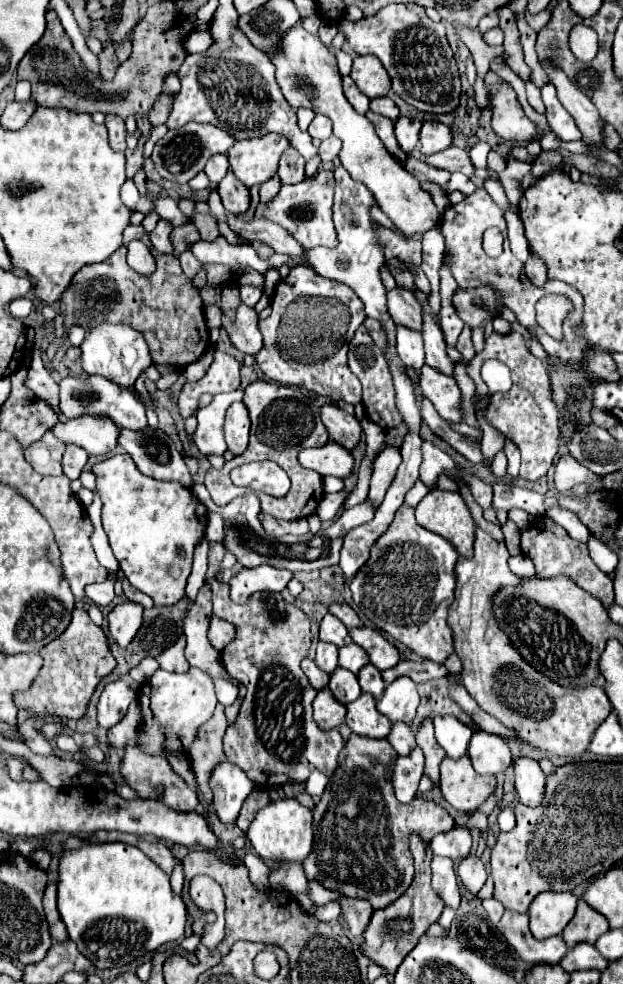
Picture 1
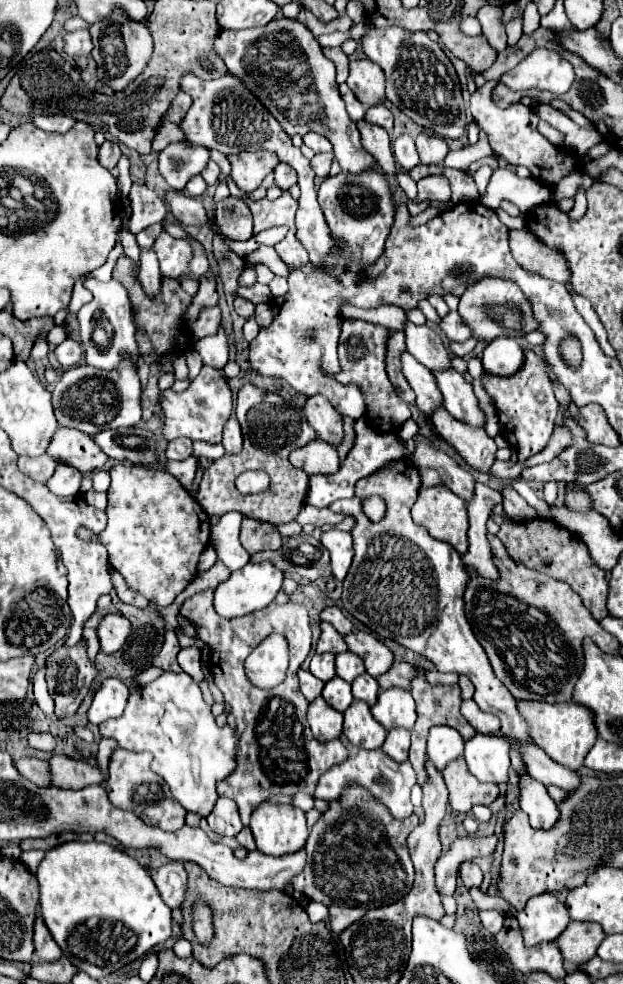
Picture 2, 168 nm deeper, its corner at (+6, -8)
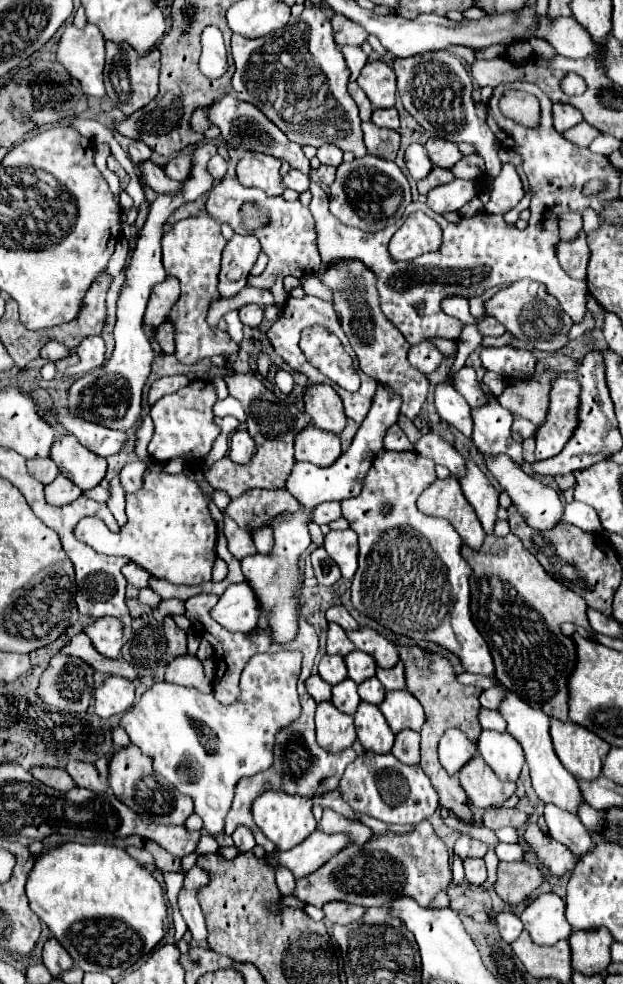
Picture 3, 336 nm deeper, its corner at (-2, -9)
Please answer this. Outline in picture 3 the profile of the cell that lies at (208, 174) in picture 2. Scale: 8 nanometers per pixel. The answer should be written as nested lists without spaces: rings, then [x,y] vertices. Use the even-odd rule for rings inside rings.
[[[214,155],[214,157],[210,159],[210,163],[208,163],[208,169],[210,169],[212,177],[220,181],[220,179],[222,179],[222,177],[226,175],[226,169],[228,169],[228,163],[226,163],[226,159],[224,159],[222,155]]]

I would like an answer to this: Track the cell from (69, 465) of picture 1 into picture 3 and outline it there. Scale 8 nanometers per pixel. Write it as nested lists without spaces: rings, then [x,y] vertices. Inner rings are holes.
[[[58,475],[52,483],[48,483],[44,487],[44,495],[50,505],[62,507],[62,505],[68,505],[74,499],[78,499],[82,495],[82,491],[76,485],[72,485],[64,475]]]

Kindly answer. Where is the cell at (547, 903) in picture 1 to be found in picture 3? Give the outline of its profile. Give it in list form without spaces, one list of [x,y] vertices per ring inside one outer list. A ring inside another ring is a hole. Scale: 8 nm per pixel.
[[[556,893],[538,895],[522,911],[520,919],[536,945],[554,945],[570,935],[570,923],[564,917],[564,901]]]

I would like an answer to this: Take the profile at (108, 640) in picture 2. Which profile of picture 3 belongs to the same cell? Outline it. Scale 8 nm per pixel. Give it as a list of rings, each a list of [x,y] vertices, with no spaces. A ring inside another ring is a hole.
[[[100,617],[82,629],[98,653],[116,659],[122,649],[122,623],[114,617]]]

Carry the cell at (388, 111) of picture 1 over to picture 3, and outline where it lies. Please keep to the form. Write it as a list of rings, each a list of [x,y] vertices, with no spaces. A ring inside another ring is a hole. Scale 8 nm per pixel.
[[[374,109],[372,113],[372,123],[376,123],[378,127],[386,127],[386,129],[398,129],[398,111],[392,109]]]

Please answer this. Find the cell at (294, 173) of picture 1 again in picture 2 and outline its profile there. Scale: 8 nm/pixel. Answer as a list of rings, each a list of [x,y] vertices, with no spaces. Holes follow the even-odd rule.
[[[278,164],[274,170],[274,182],[280,190],[288,190],[296,184],[296,172],[290,168],[290,164]]]

